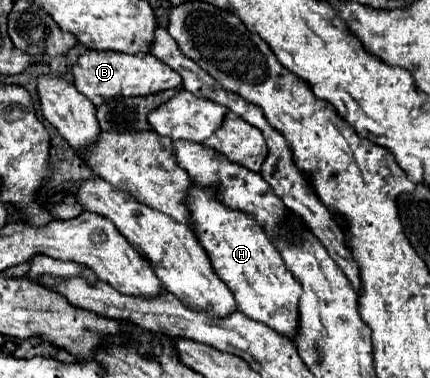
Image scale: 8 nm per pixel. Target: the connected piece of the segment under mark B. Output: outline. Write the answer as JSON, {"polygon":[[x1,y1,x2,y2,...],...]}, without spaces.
{"polygon":[[86,50,72,68,74,86,96,106,114,98,150,96,170,88,182,88,182,78,168,64,160,62,152,54,116,54,102,50]]}

